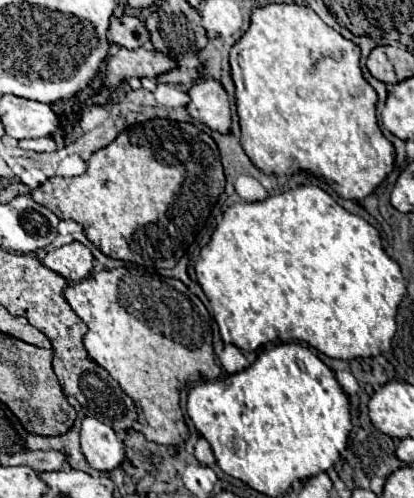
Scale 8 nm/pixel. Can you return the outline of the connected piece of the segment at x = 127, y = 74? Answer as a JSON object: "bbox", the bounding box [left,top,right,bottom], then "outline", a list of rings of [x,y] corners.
{"bbox":[87,48,177,104],"outline":[[[119,48],[119,52],[115,56],[109,56],[107,62],[107,80],[105,80],[105,90],[101,94],[91,96],[87,102],[95,102],[95,104],[105,104],[111,90],[119,84],[119,80],[123,78],[131,78],[131,76],[147,76],[147,78],[157,78],[169,70],[175,70],[177,62],[165,54],[161,54],[159,50],[147,50],[147,48],[135,48],[135,50],[127,50],[127,48]]]}

